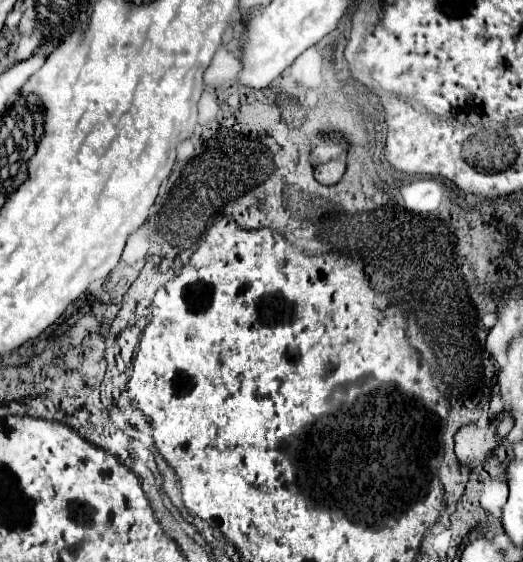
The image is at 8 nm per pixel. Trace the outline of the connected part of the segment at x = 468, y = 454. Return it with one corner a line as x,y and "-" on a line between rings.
494,420
484,428
468,424
458,430
454,440
456,440
456,456
462,468
472,470
476,466
482,466
492,456
492,452
500,444
500,438
496,434
496,424
498,420

